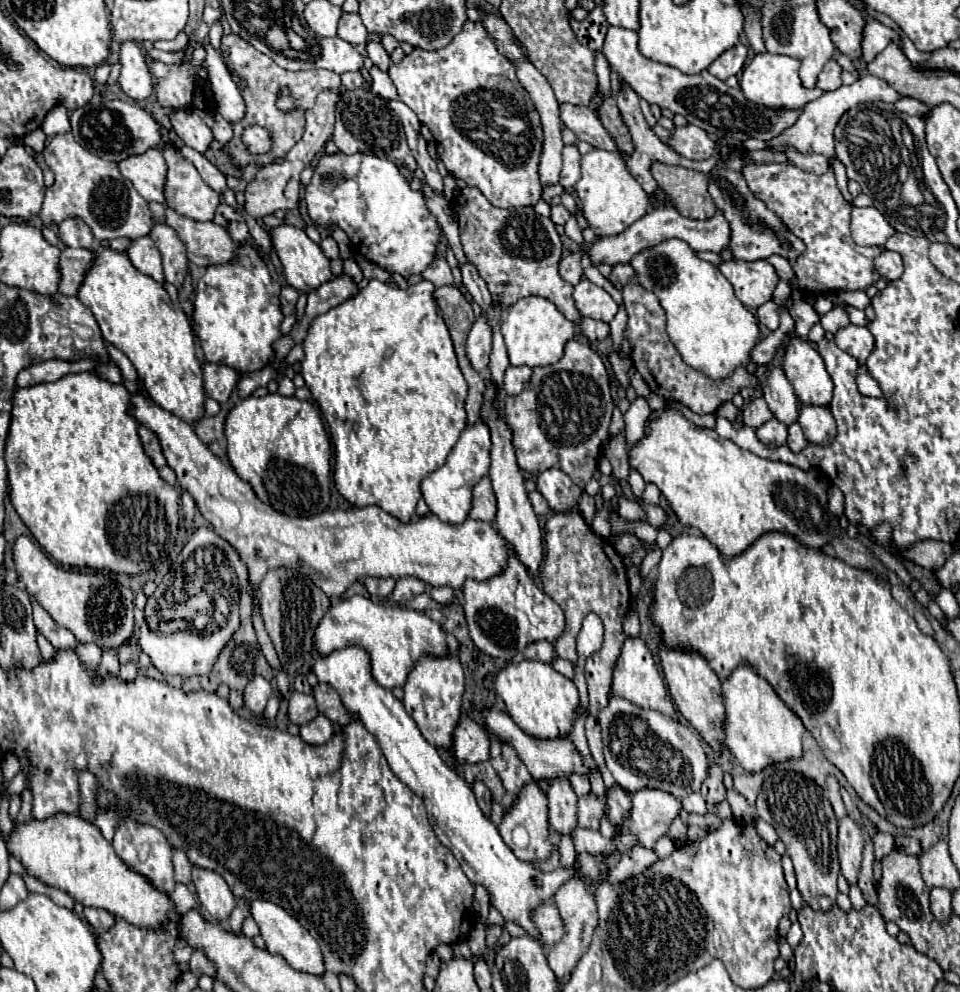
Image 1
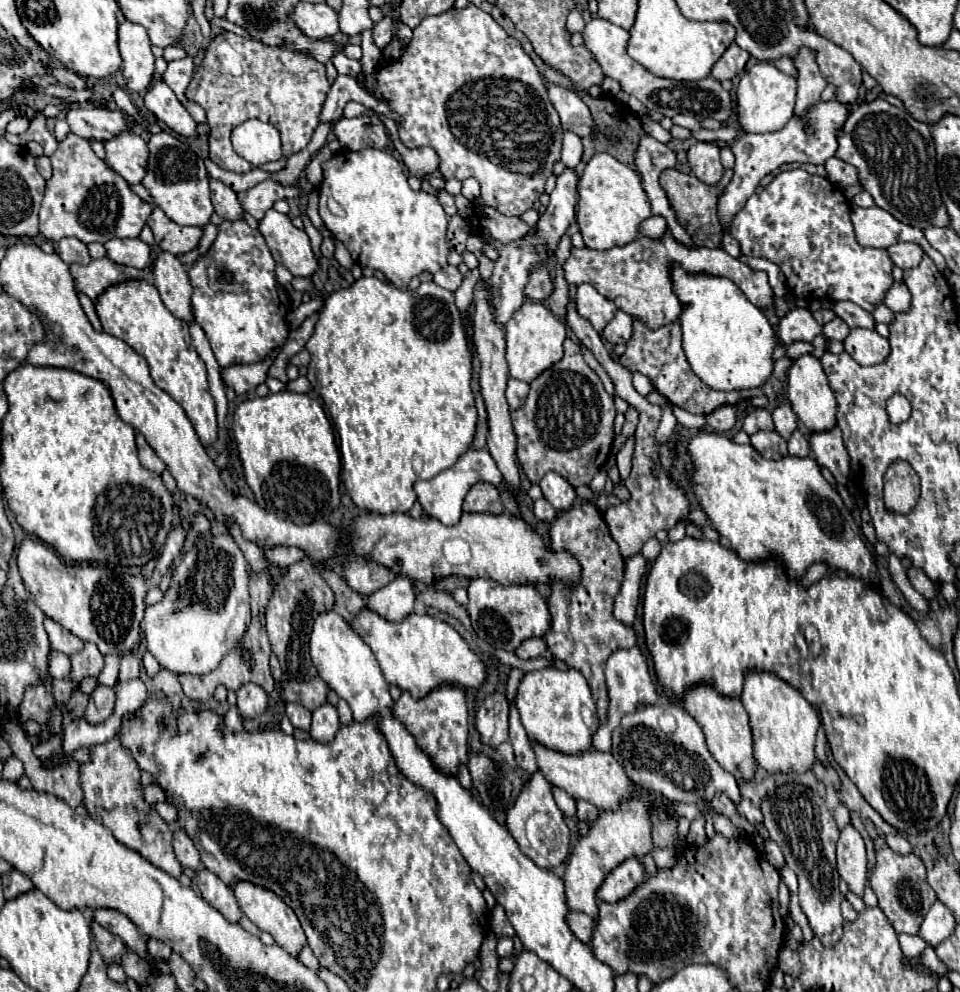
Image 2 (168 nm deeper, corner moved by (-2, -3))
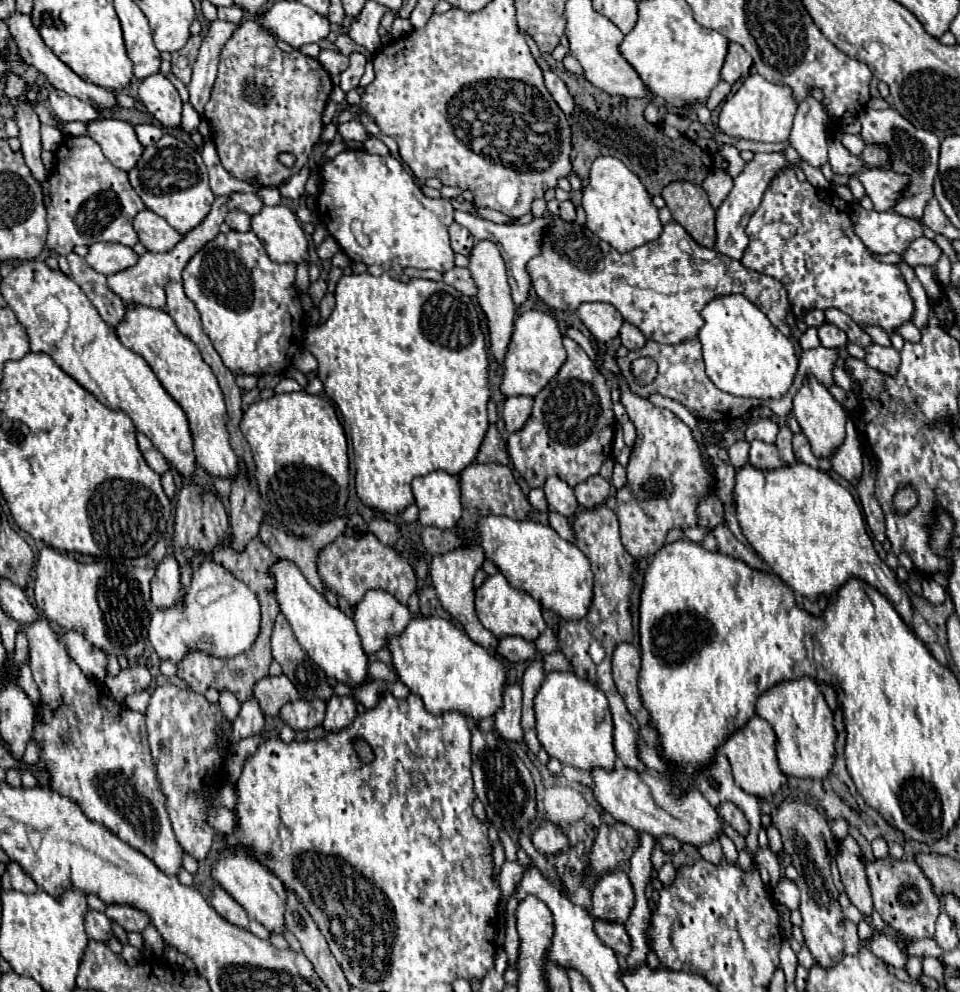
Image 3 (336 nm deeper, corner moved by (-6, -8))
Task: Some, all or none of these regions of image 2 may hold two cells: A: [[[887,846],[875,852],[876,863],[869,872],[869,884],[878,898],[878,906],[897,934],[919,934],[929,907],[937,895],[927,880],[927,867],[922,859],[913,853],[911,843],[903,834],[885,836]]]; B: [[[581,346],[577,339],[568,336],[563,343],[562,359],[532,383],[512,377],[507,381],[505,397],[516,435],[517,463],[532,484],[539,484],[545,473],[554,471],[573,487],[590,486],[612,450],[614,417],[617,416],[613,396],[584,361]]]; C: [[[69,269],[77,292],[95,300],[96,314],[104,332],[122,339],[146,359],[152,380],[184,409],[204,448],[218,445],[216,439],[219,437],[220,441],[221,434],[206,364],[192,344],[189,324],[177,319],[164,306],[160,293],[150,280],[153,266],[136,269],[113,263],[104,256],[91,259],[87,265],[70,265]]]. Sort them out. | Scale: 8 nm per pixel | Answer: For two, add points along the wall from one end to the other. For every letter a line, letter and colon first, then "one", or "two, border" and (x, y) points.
A: two, border (887, 845), (901, 854), (912, 853)
B: two, border (529, 384), (525, 403), (520, 408), (511, 412)
C: two, border (149, 279), (128, 279), (124, 282), (119, 282), (106, 288), (94, 299)

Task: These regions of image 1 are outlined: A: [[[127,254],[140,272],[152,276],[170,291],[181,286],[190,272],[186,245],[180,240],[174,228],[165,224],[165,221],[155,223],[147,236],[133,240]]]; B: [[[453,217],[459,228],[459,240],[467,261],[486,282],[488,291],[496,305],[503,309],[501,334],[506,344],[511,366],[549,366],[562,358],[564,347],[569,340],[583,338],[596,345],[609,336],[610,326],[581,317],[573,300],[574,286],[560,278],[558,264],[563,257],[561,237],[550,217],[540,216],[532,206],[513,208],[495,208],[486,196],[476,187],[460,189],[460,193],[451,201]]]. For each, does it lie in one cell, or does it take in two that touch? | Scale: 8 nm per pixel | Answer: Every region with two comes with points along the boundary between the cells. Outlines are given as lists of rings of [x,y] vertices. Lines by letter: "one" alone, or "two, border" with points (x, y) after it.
A: two, border (147, 234), (161, 256), (164, 277), (174, 288)
B: two, border (504, 310), (521, 297), (537, 295), (549, 299), (568, 318), (574, 321), (581, 318)

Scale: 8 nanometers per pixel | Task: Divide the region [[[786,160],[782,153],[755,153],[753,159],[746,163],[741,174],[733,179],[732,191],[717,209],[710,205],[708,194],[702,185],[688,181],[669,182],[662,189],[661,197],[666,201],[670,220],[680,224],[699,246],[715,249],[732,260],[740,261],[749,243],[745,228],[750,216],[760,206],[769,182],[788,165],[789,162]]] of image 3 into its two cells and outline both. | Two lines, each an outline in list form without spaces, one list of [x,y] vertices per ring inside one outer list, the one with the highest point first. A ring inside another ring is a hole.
[[[755,153],[753,159],[750,159],[743,171],[737,178],[733,179],[732,191],[728,193],[726,200],[716,209],[716,247],[715,250],[720,254],[725,254],[732,260],[740,261],[744,255],[749,239],[745,233],[746,225],[748,225],[750,216],[758,209],[761,204],[764,192],[766,192],[769,182],[777,176],[781,169],[789,162],[782,153]]]
[[[688,181],[669,182],[662,189],[670,220],[676,221],[691,238],[704,248],[716,247],[716,209],[710,205],[702,185]]]

